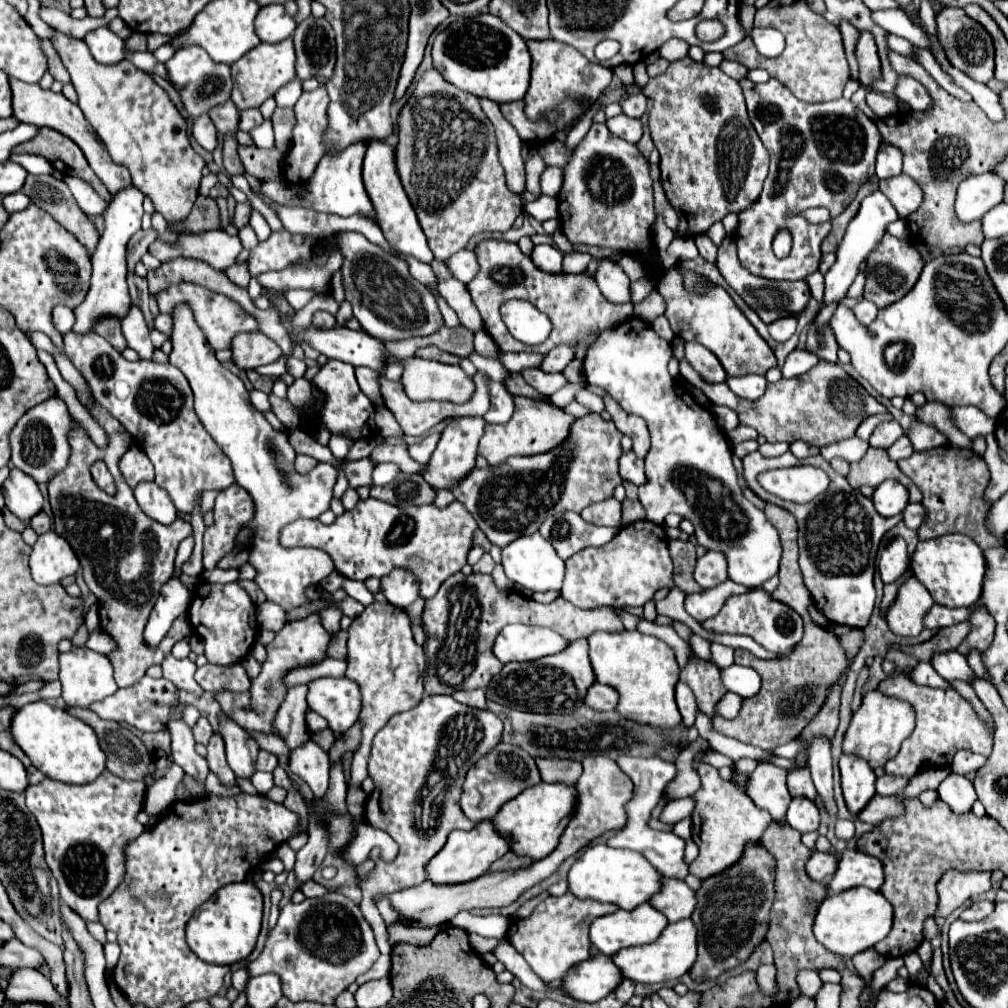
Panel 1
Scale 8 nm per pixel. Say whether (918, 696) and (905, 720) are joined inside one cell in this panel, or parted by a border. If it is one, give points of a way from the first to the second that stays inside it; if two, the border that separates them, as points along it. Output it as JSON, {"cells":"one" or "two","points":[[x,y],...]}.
{"cells":"two","points":[[887,696],[905,699],[907,702],[910,702],[910,705],[913,705],[916,712],[916,726],[909,738],[903,742],[901,748]]}

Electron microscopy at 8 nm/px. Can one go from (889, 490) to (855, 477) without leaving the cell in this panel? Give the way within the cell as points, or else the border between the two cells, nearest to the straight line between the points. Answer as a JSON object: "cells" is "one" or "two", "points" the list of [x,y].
{"cells":"two","points":[[874,489],[885,480],[896,480],[908,488],[910,503]]}

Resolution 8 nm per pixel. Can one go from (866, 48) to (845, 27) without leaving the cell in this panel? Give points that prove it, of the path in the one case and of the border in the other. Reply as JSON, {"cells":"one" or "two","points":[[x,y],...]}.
{"cells":"two","points":[[858,80],[859,62],[857,62],[855,56],[855,48],[859,39],[860,30]]}

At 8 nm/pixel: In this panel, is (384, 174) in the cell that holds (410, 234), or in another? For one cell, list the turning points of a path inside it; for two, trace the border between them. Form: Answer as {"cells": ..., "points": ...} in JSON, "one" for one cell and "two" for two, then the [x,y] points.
{"cells":"one","points":[[399,227]]}

